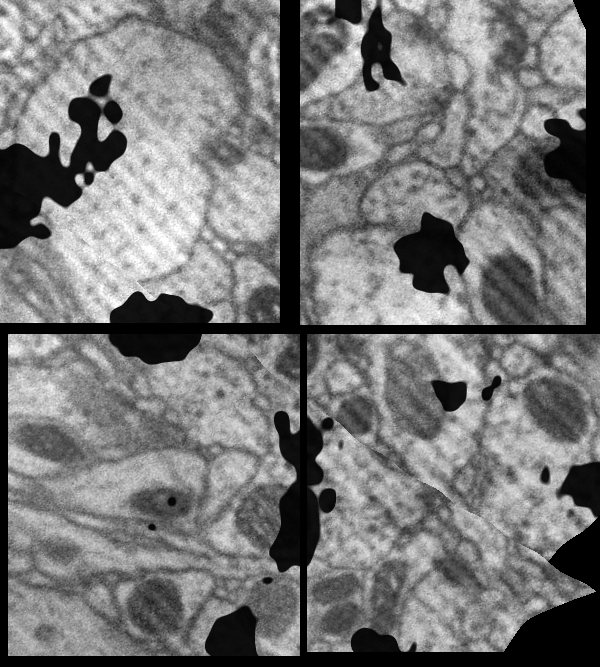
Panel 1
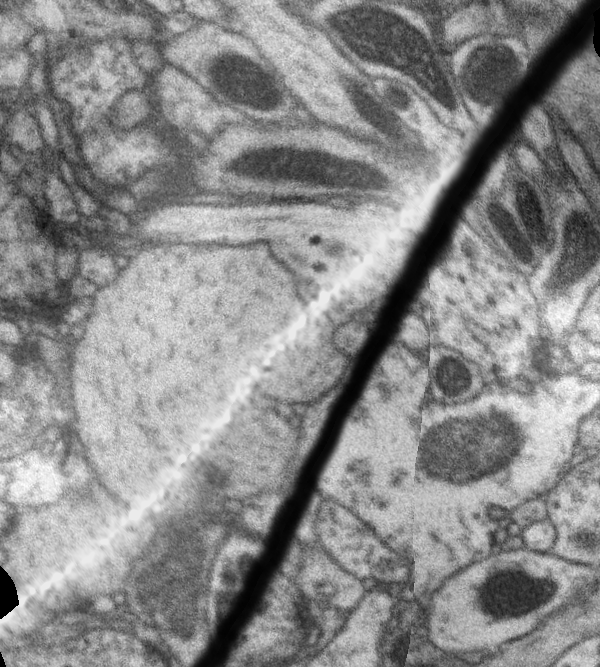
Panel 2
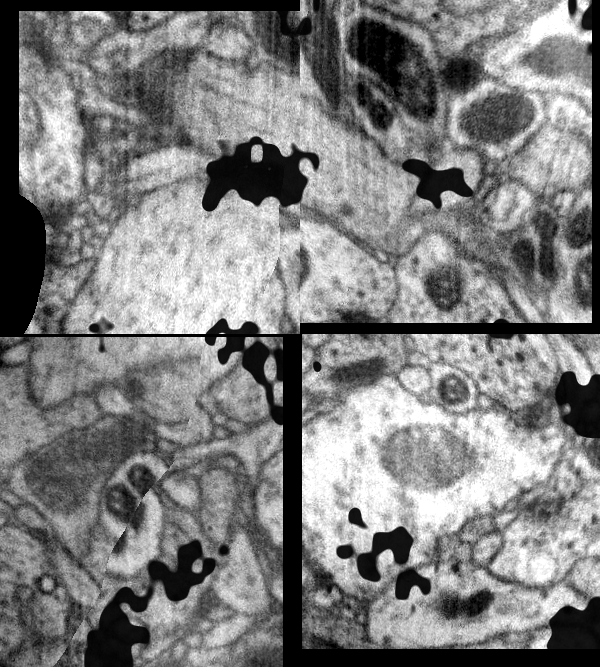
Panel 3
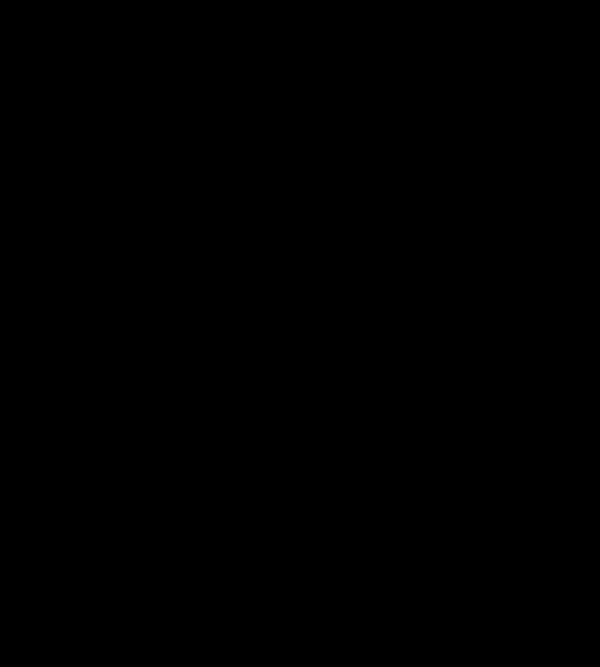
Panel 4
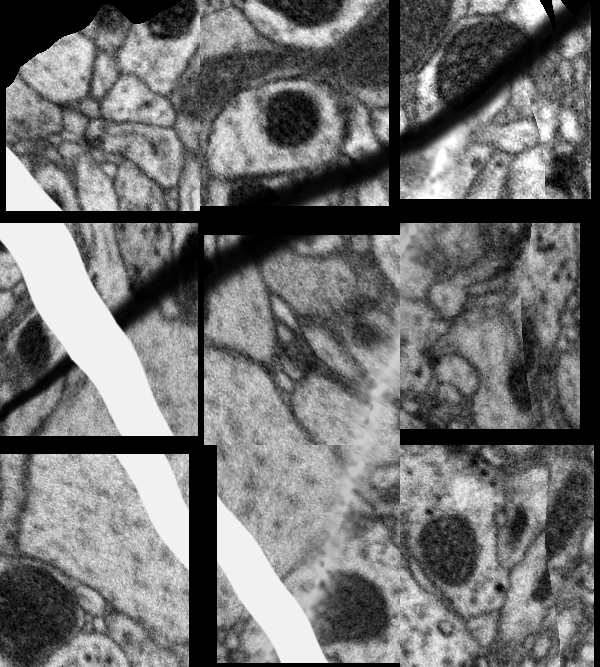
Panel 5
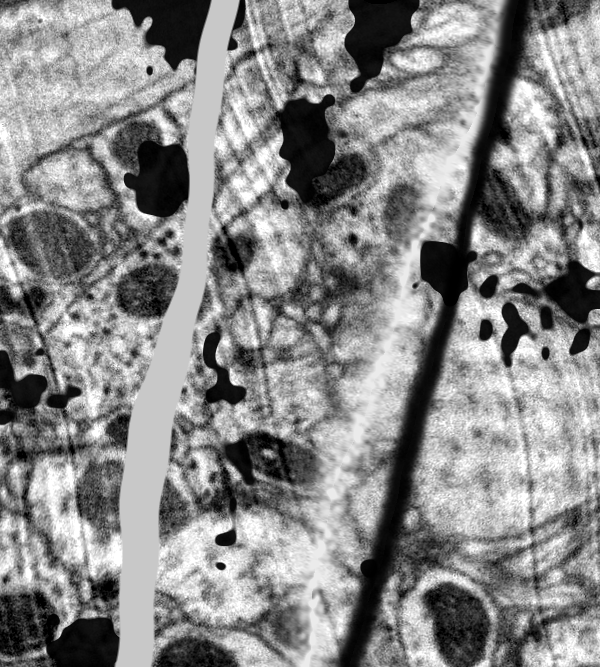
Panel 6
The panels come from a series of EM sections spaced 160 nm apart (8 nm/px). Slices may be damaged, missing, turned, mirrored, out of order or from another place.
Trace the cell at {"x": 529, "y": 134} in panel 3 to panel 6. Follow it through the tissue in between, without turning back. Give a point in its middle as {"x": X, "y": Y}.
{"x": 132, "y": 152}

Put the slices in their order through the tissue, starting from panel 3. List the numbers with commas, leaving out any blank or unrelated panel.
3, 2, 1, 6, 5

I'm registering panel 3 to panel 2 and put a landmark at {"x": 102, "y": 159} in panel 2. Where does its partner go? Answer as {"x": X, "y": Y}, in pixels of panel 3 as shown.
{"x": 164, "y": 91}

